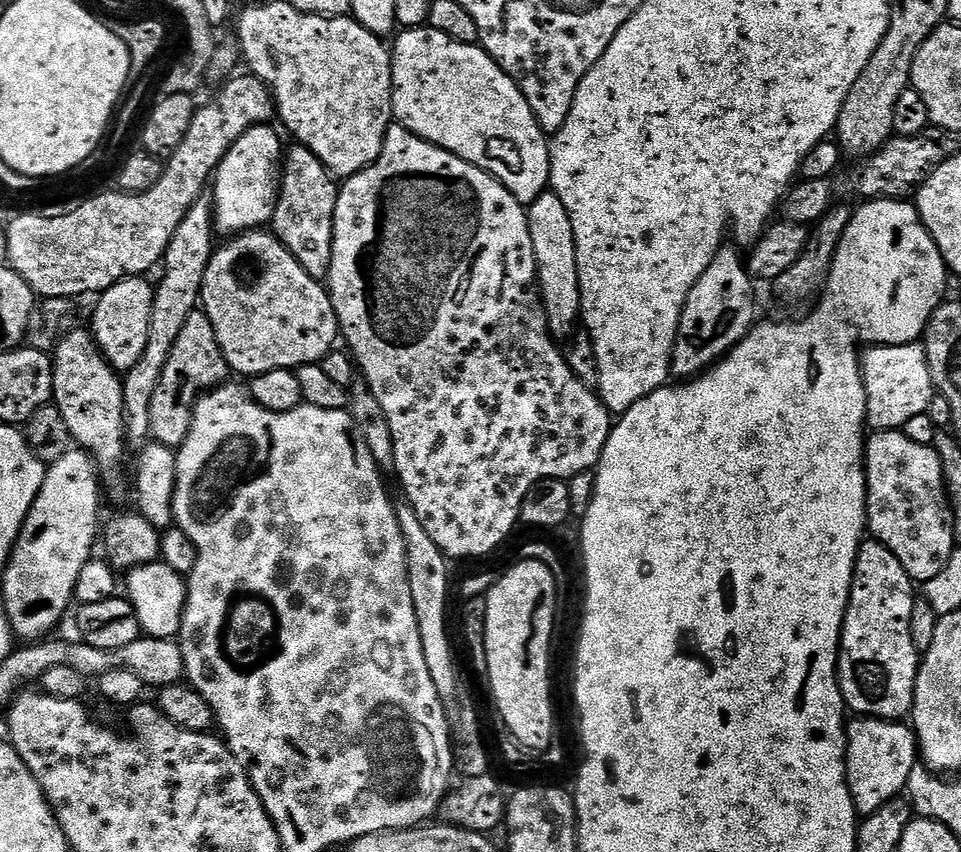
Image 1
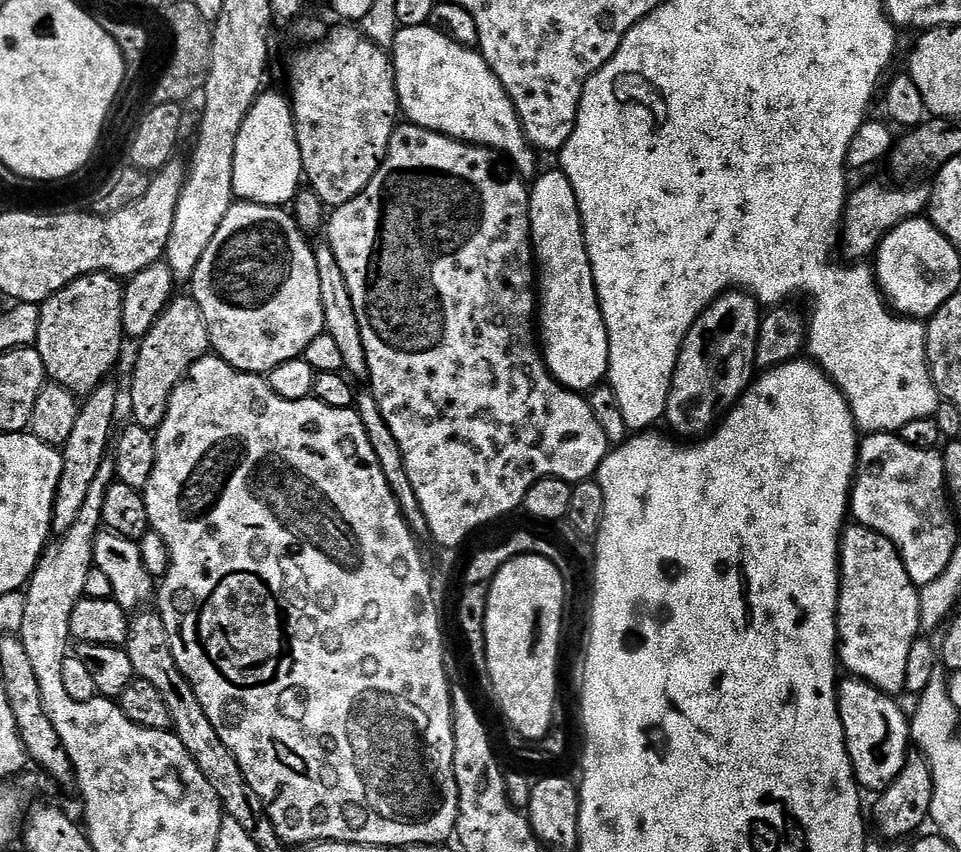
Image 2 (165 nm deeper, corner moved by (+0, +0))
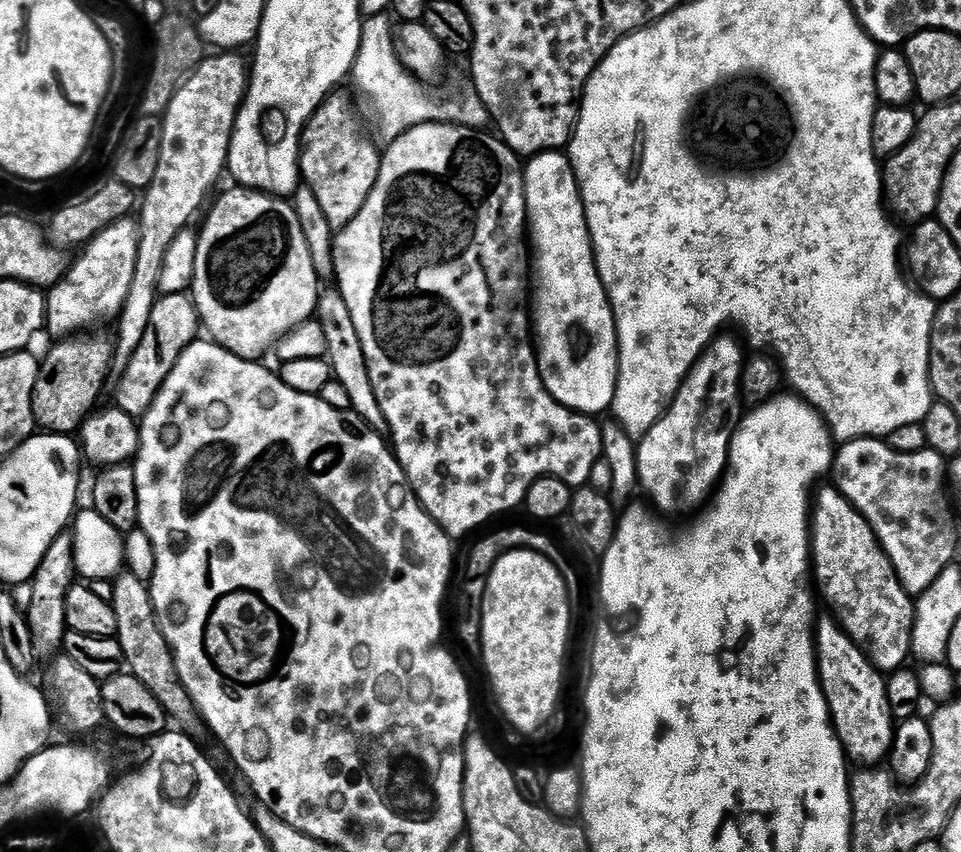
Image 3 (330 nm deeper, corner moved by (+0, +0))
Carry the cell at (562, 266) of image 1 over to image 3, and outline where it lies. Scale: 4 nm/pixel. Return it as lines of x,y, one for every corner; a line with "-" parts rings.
563,151
539,152
531,157
523,165
524,169
524,193
526,194
526,210
528,211
528,223
526,225
527,235
530,237
530,328
534,333
534,347
536,350
536,361
542,382
546,390
562,406
571,408
574,412
585,414
607,413
614,402
616,383
618,382
618,370
620,369
620,351
618,350
618,338
616,337
616,319
612,313
612,307
608,301
606,290
602,286
602,278
596,269
596,255
592,249
590,230
586,222
586,210
580,197
580,187
576,181
576,175
572,169
572,161
568,159

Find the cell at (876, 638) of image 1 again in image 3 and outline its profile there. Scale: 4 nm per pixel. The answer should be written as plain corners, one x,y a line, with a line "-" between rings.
821,487
815,493
814,511
810,516
814,584
819,591
820,588
824,591
824,600
832,607
831,615
845,634
867,654
875,668
880,669
881,673
891,674
909,663
908,656
910,660
913,651
912,627
916,621
916,605
913,597
902,586
870,522
866,522
863,514
840,493
839,487
831,487

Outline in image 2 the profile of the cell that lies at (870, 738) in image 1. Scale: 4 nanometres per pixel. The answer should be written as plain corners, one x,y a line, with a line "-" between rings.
844,678
838,684
838,703
840,706
840,721
844,727
844,745
848,747
852,769
856,782
861,789
880,794
888,788
903,768
904,761
910,753
910,720
893,697
886,692
880,692
872,684
855,678

